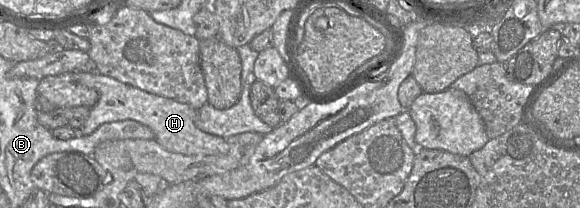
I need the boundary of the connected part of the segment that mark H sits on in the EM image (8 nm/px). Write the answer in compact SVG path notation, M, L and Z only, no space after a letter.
M92 68L71 72L77 72L77 81L99 93L99 100L91 107L83 126L76 130L77 135L90 135L104 123L135 120L149 127L155 134L155 140L170 152L183 155L224 155L229 152L226 139L197 128L197 110L190 105L123 83Z

